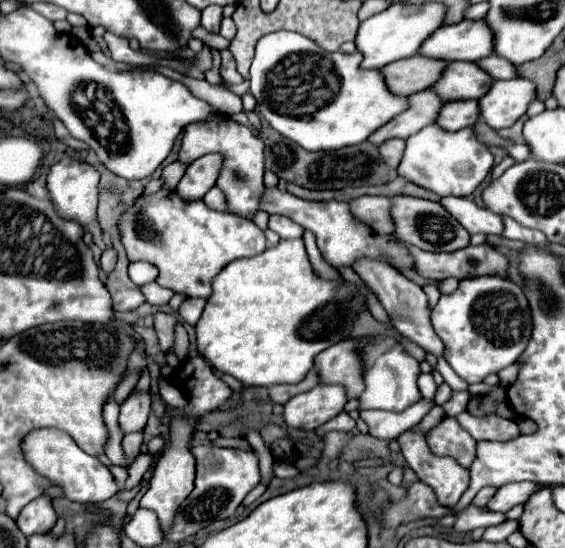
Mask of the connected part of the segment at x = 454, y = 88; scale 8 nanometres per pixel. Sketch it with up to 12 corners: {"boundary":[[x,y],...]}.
{"boundary":[[452,61],[434,87],[444,101],[480,99],[492,75],[470,61]]}

